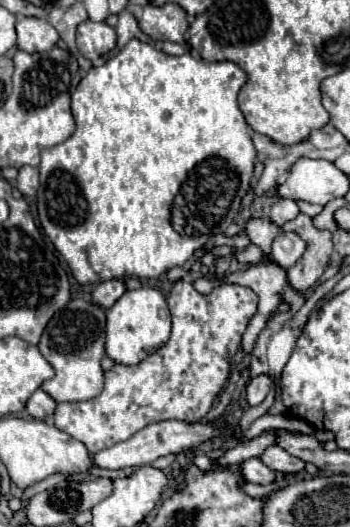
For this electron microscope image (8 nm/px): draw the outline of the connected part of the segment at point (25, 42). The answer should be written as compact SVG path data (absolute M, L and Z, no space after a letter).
M21 17L21 21L17 21L17 49L25 53L39 53L53 49L57 41L57 29L45 19Z

